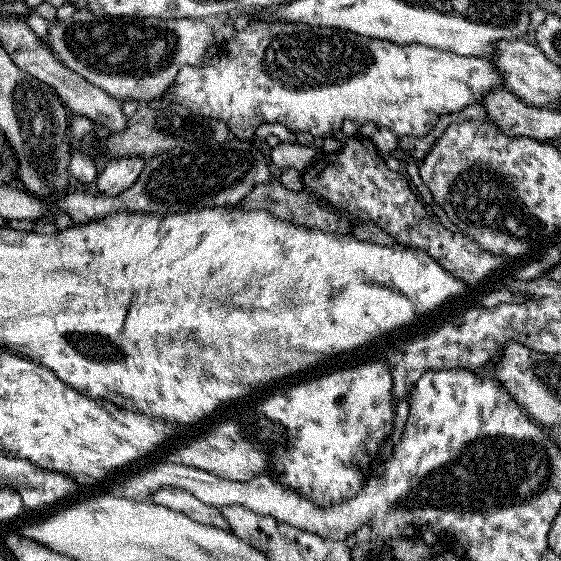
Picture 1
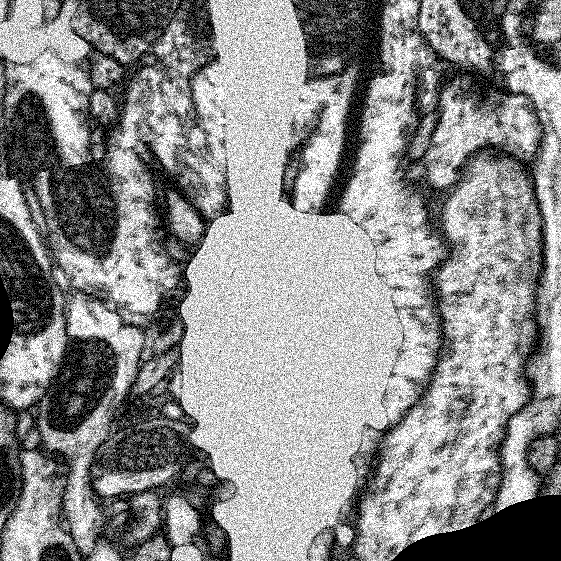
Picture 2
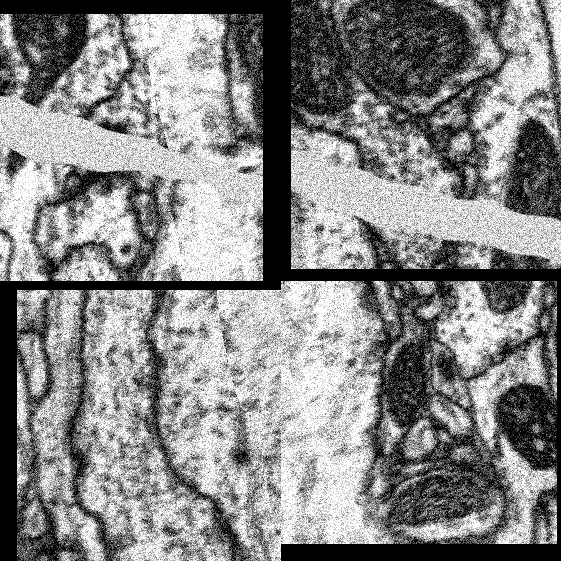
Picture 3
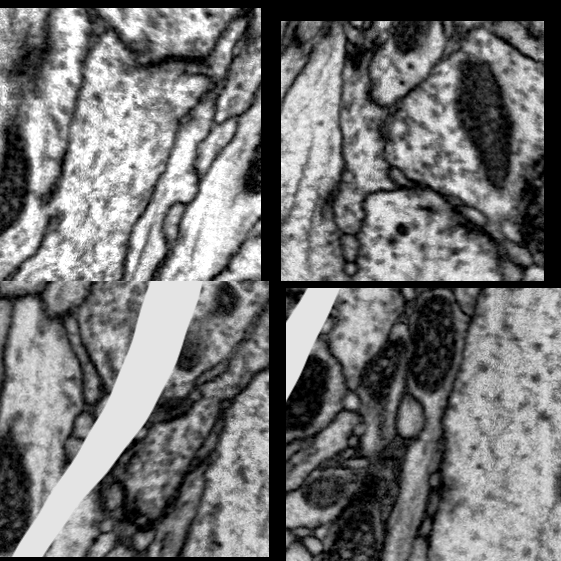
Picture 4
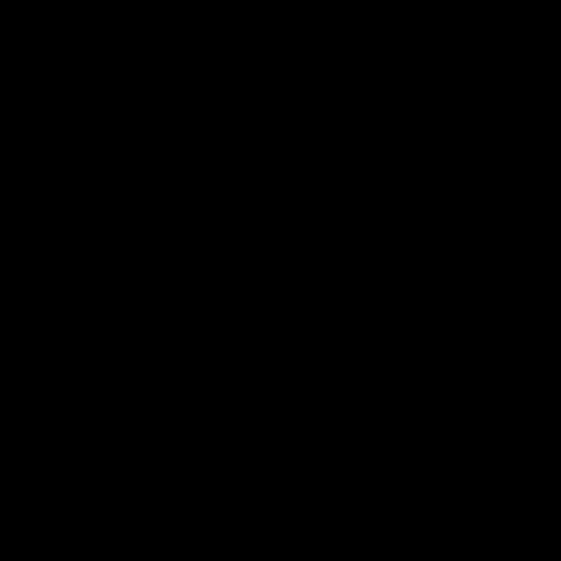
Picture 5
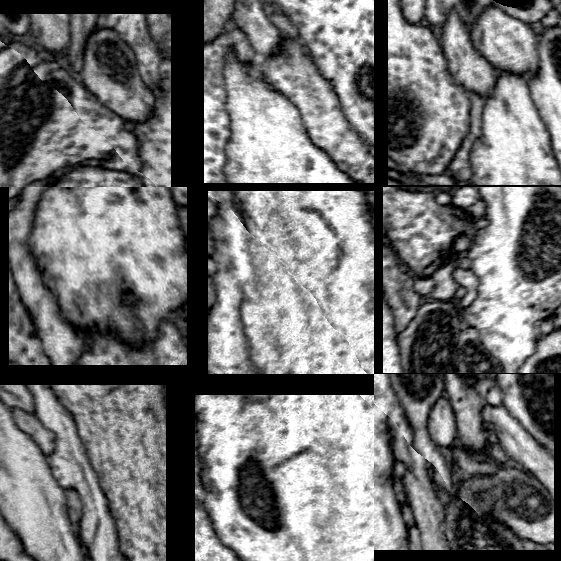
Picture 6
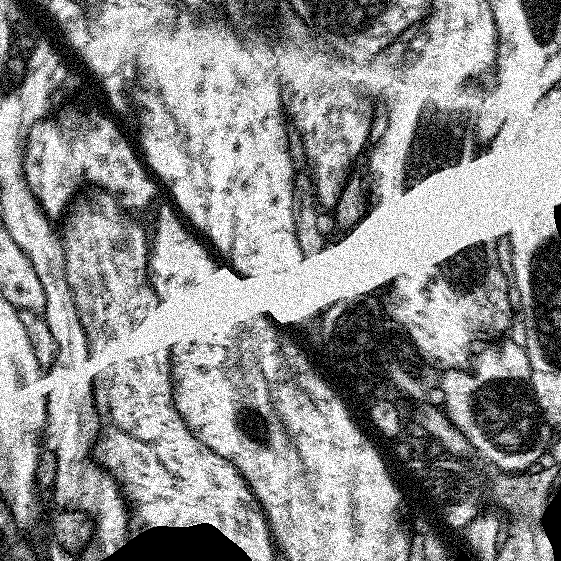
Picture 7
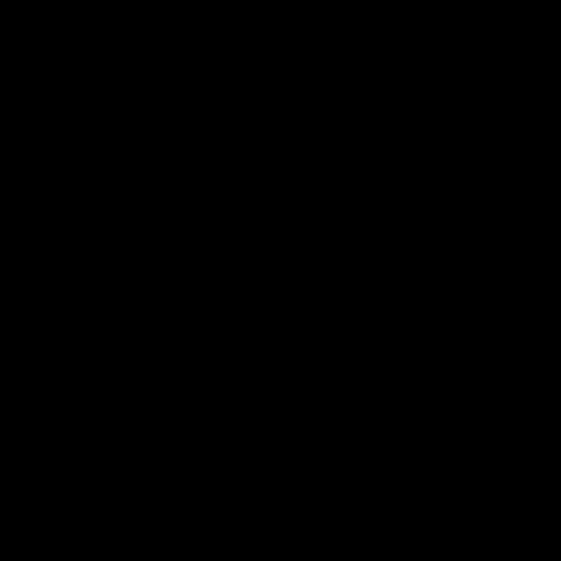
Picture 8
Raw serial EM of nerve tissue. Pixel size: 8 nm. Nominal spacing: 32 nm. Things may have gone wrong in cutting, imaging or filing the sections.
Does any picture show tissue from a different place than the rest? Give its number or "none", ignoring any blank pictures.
none

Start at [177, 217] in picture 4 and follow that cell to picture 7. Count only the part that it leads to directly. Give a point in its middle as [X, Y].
[45, 472]

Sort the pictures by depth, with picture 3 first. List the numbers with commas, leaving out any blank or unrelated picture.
3, 2, 7, 1, 6, 4

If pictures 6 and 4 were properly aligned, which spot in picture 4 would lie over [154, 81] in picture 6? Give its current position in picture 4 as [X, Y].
[373, 48]

